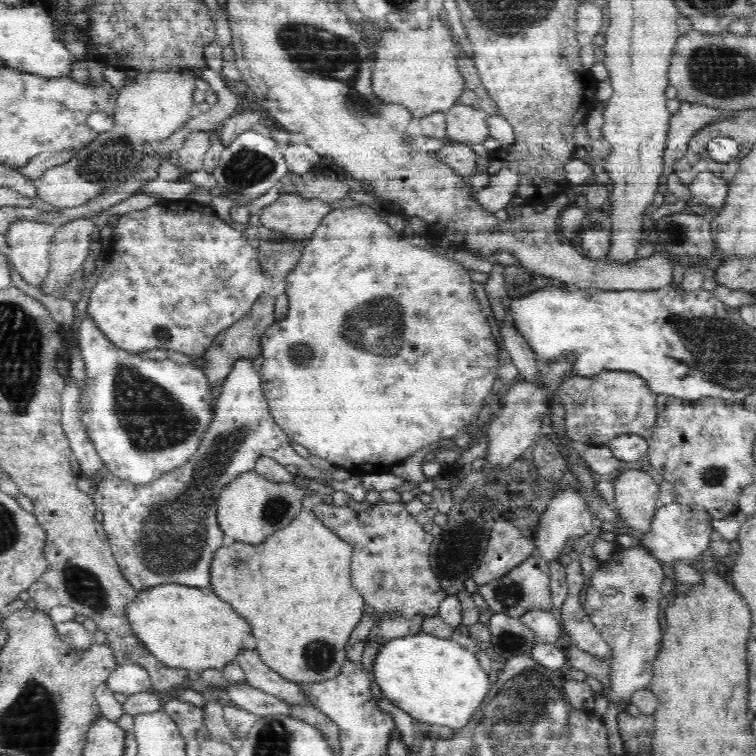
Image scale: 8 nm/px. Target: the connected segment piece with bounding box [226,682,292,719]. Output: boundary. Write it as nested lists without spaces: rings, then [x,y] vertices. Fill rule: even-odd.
[[[246,682],[229,683],[226,686],[230,700],[242,710],[255,714],[259,719],[265,715],[292,715],[292,709],[279,698],[263,690],[251,687]]]

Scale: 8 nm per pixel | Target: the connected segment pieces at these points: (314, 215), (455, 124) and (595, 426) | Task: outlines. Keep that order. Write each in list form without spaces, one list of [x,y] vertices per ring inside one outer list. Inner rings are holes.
[[[282,194],[262,208],[259,219],[264,232],[278,230],[293,241],[306,243],[330,210],[319,198],[304,200],[299,194]]]
[[[457,101],[445,112],[447,142],[483,144],[489,136],[487,116],[480,107]]]
[[[604,370],[590,377],[583,375],[571,375],[564,380],[562,386],[558,388],[558,396],[562,409],[565,410],[564,426],[566,435],[572,440],[592,444],[594,446],[607,445],[612,438],[620,434],[637,434],[644,439],[652,436],[652,428],[656,426],[656,396],[645,384],[642,377],[634,373],[624,371]]]

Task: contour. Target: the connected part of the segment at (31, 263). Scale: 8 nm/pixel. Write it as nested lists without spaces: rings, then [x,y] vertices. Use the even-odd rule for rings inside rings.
[[[20,219],[7,230],[10,263],[34,286],[47,282],[51,274],[50,248],[57,227],[47,222]]]

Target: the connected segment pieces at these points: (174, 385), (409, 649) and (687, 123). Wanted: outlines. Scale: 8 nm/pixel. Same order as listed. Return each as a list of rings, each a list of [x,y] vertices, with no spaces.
[[[88,314],[79,324],[78,333],[86,371],[86,378],[81,382],[81,423],[109,473],[115,473],[119,478],[128,479],[132,483],[148,483],[187,461],[195,453],[197,442],[208,427],[216,404],[212,386],[208,386],[200,366],[196,366],[193,361],[174,364],[172,360],[156,362],[154,358],[132,356],[110,342]]]
[[[425,632],[395,638],[383,643],[373,663],[373,678],[390,702],[407,712],[416,723],[427,722],[450,728],[462,729],[468,724],[476,709],[484,702],[486,694],[491,689],[488,676],[480,668],[476,655],[464,650],[454,640],[444,640],[437,635]]]
[[[681,102],[679,110],[672,115],[668,134],[667,146],[664,149],[664,176],[670,176],[674,166],[688,150],[690,139],[712,121],[728,120],[736,116],[738,111],[724,107],[702,106],[692,102]]]

